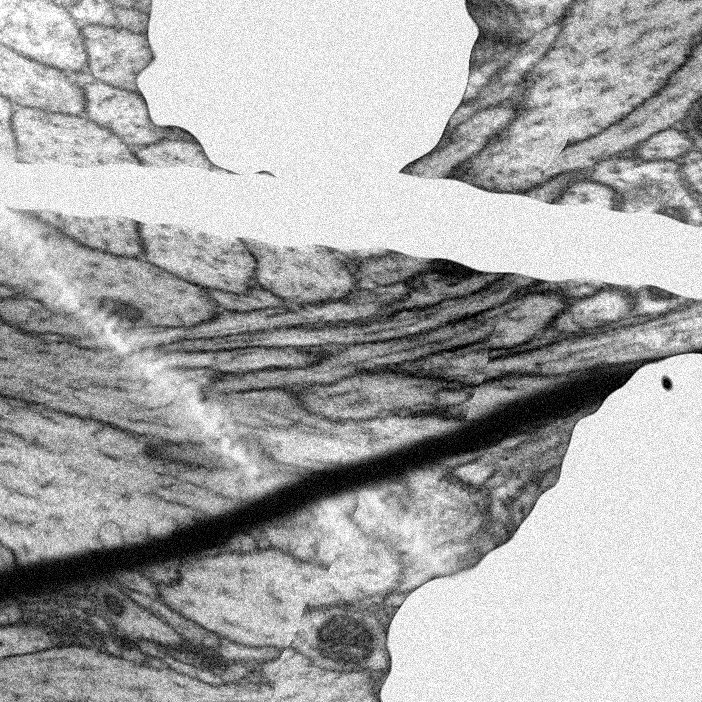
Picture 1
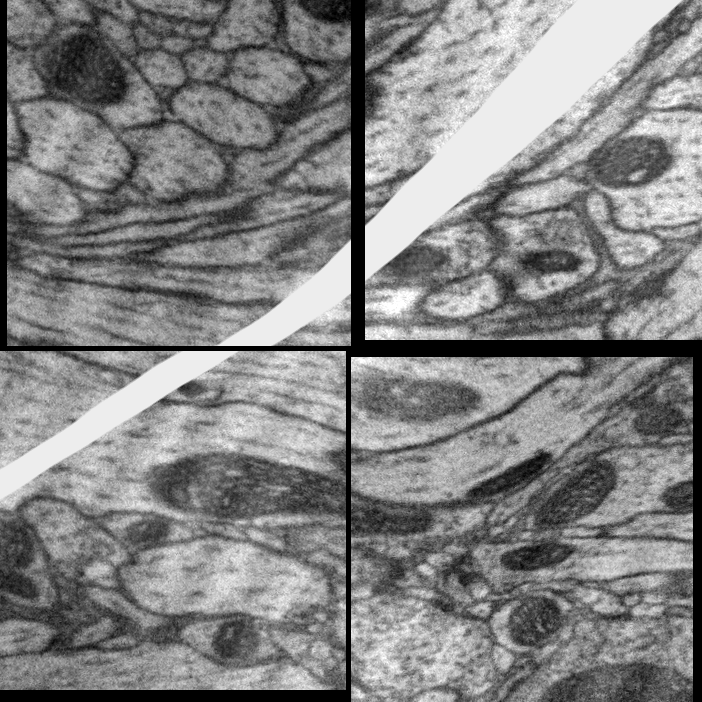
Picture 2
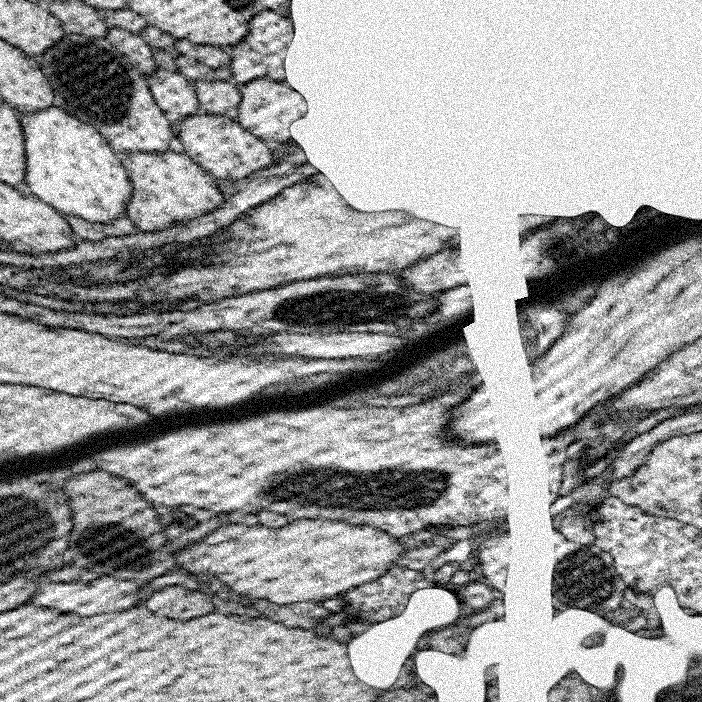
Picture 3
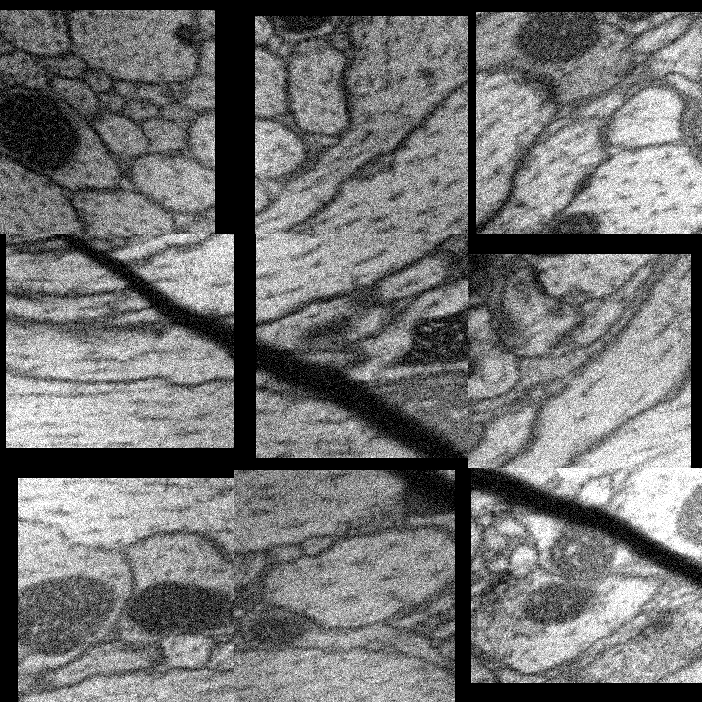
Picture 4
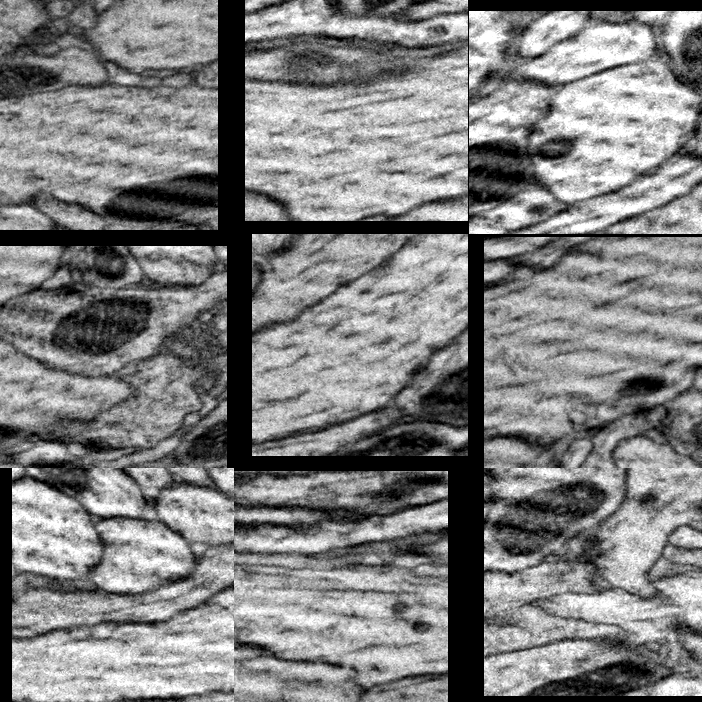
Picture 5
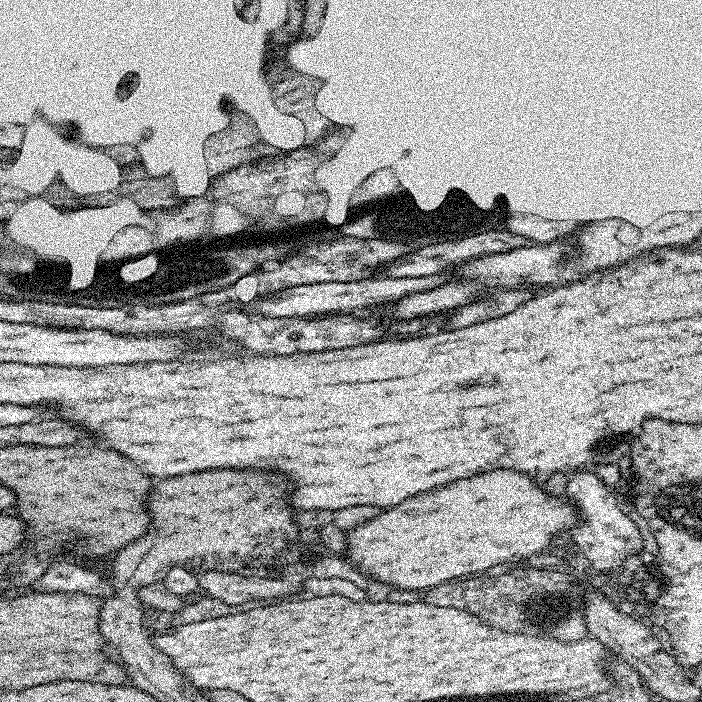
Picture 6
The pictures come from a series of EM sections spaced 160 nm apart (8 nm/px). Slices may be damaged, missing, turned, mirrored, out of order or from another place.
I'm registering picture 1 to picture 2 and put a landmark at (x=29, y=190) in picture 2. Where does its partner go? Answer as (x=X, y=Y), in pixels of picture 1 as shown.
(x=127, y=279)

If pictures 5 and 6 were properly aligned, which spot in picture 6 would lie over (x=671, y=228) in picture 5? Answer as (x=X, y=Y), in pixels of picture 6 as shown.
(x=661, y=281)

